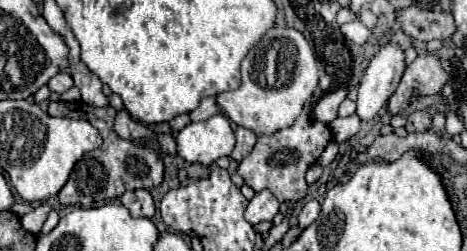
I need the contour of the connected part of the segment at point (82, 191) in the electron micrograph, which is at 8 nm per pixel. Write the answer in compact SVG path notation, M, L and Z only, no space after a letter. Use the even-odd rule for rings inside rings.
M73 101L73 103L49 103L49 115L51 117L69 117L69 119L85 119L93 127L99 129L103 137L103 145L99 149L84 154L83 159L73 167L67 183L63 189L57 193L59 203L63 207L99 207L105 205L113 199L119 199L125 191L135 191L135 189L153 189L159 187L163 181L163 161L159 159L157 151L151 149L149 145L125 141L115 135L113 131L113 119L115 119L115 109L113 107L91 107L83 101Z

